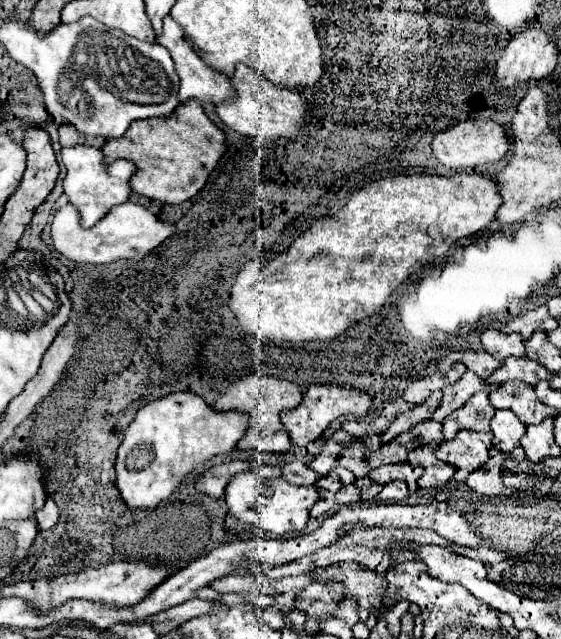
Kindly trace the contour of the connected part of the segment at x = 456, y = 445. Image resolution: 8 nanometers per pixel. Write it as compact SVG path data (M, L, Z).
M460 430L454 440L440 442L434 456L456 466L454 480L466 480L488 460L492 446L492 432L470 432Z

